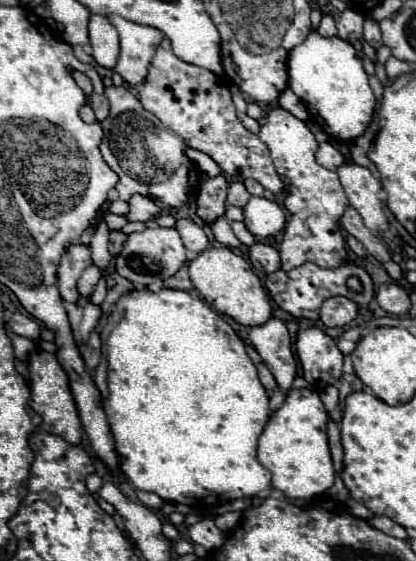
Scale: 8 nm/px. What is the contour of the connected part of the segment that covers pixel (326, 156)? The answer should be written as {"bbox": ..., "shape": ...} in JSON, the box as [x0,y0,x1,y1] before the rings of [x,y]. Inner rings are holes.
{"bbox":[315,141,343,171],"shape":[[[329,141],[319,143],[319,149],[315,153],[315,159],[317,159],[319,165],[327,167],[329,171],[337,171],[343,165],[343,155]]]}

